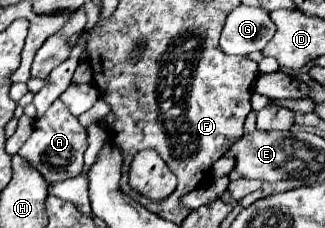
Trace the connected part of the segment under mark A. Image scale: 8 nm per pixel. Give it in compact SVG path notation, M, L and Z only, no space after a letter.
M57 98L45 116L35 120L35 130L19 150L19 154L31 162L47 182L61 182L67 178L75 178L83 170L83 154L87 150L87 132L79 124L77 116L69 112L69 108Z

